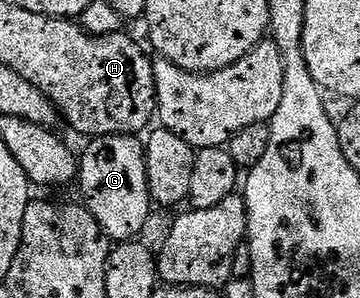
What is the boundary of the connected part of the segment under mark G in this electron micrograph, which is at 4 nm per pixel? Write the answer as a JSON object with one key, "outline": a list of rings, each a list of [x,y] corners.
{"outline":[[[106,134],[88,143],[77,158],[82,201],[112,243],[130,243],[140,237],[145,222],[153,217],[144,143],[134,134]]]}

